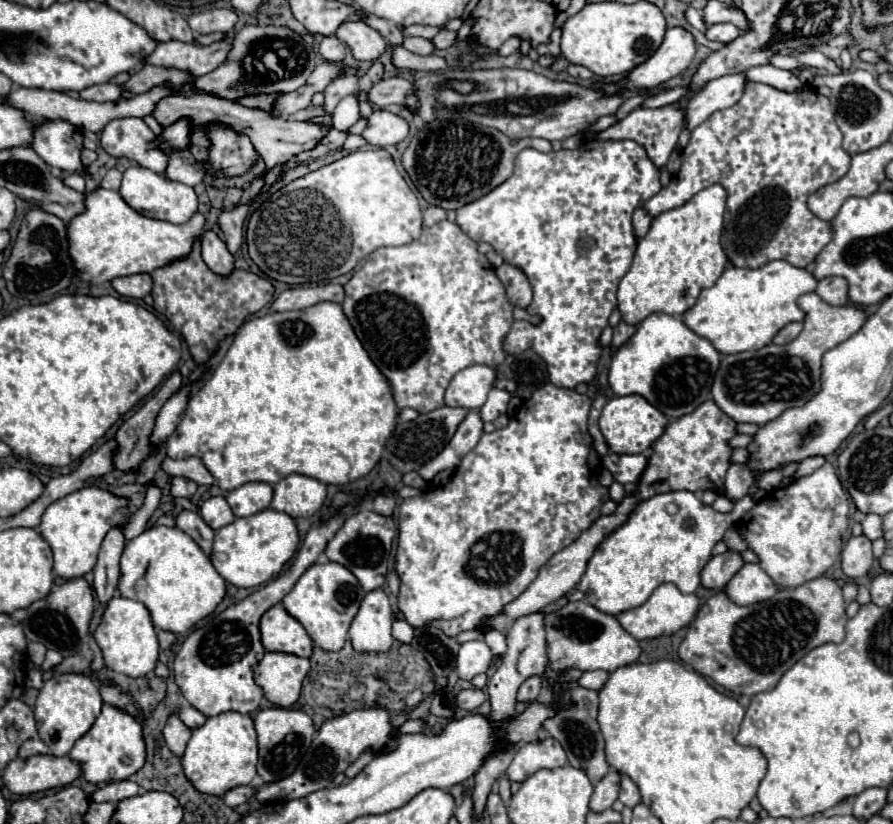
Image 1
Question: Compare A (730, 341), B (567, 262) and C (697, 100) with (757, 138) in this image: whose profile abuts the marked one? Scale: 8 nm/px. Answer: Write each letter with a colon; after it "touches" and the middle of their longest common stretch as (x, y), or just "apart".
A: touches (766, 263)
B: touches (652, 195)
C: touches (722, 109)

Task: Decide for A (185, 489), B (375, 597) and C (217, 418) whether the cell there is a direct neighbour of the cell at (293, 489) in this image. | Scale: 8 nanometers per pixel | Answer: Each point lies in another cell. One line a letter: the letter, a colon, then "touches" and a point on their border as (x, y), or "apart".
A: apart
B: apart
C: touches (303, 475)

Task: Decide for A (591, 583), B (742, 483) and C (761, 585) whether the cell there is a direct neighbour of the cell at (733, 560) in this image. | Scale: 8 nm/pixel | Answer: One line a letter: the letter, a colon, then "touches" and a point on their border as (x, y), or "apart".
A: touches (701, 570)
B: apart
C: touches (733, 576)

